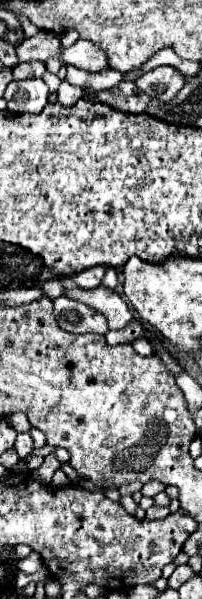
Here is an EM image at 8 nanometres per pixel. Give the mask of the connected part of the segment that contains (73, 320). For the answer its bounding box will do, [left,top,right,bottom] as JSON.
[54,296,108,334]

